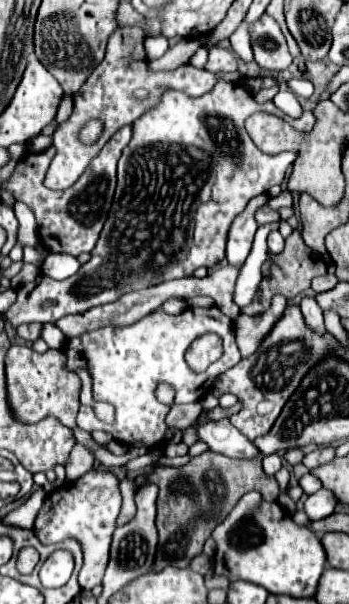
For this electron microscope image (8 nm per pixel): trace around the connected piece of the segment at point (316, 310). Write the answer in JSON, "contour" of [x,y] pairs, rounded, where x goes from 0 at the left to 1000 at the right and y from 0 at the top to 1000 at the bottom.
{"contour":[[[871,492],[871,495],[865,495],[865,502],[860,502],[860,512],[865,512],[865,522],[871,522],[877,538],[883,538],[900,551],[928,555],[928,551],[934,551],[934,541],[928,541],[928,525],[923,525],[923,512],[911,508],[905,495]]]}

